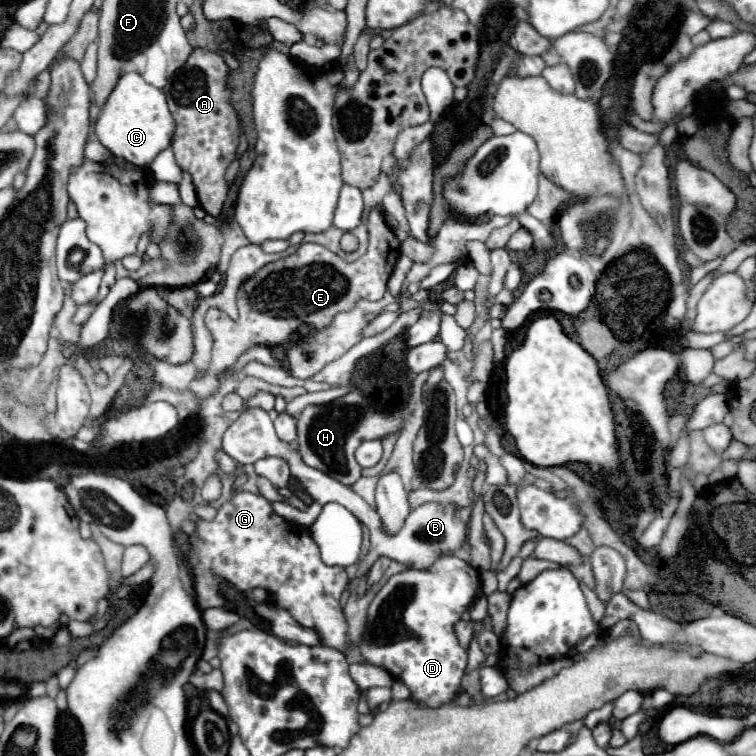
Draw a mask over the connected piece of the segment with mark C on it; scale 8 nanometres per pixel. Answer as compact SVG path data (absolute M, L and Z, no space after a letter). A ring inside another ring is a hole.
M126 72L120 76L94 128L94 136L114 156L122 156L124 160L128 160L138 168L148 168L156 158L156 154L170 146L172 132L174 132L174 118L168 110L164 92L148 84L138 72Z

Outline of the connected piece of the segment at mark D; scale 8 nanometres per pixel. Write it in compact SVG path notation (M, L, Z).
M438 556L436 564L426 570L406 568L404 572L394 574L368 608L368 622L358 646L364 662L390 672L396 680L408 686L412 702L428 708L442 706L442 700L452 700L456 696L456 686L460 686L466 670L466 650L456 640L454 624L480 594L480 572L456 556Z

